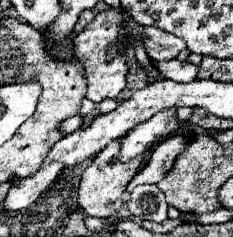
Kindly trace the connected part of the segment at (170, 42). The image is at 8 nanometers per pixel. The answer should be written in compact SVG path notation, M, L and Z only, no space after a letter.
M146 27L144 29L144 47L152 61L170 61L170 59L178 57L184 43L180 37L174 37L168 31L162 31L156 27Z

